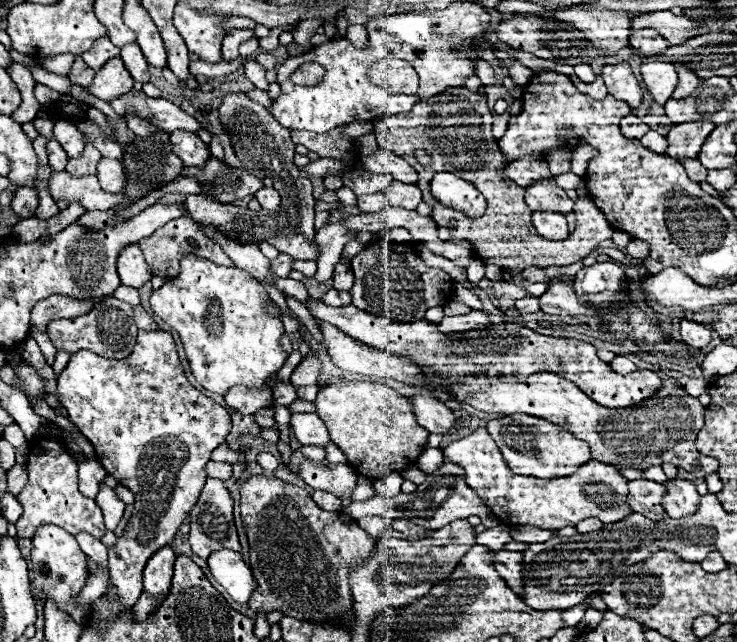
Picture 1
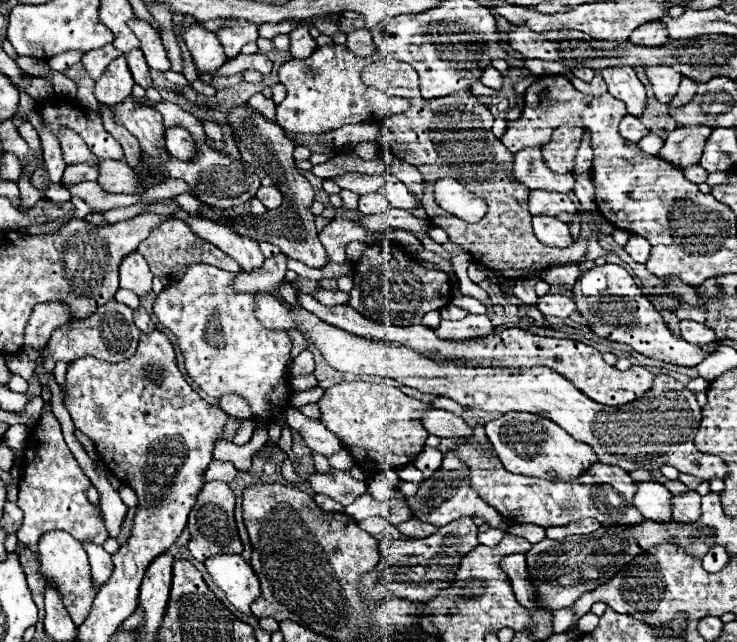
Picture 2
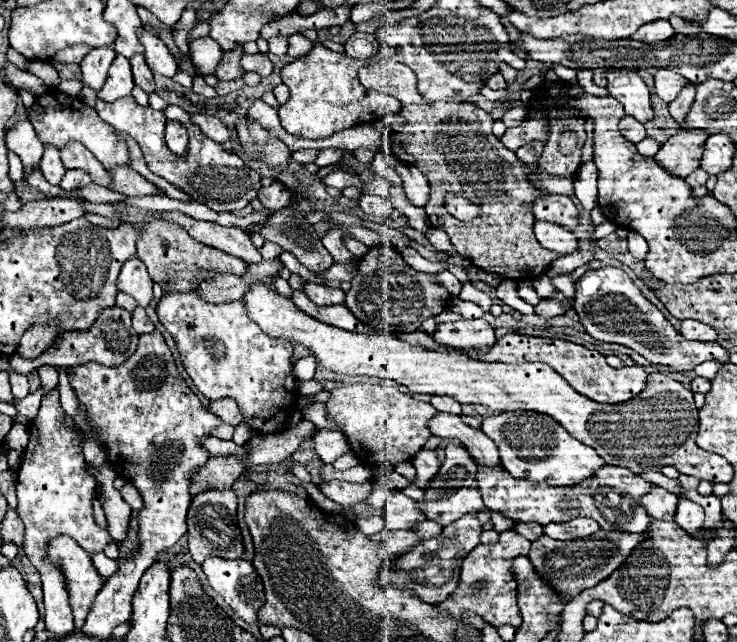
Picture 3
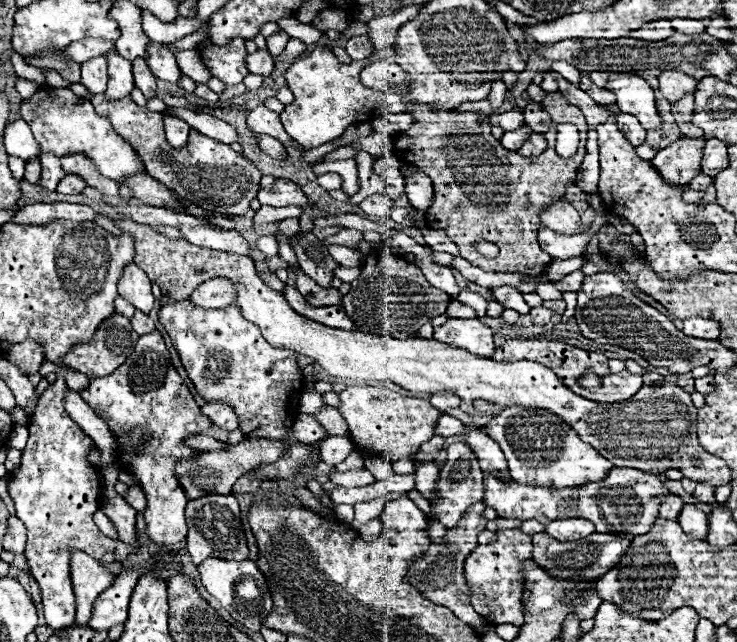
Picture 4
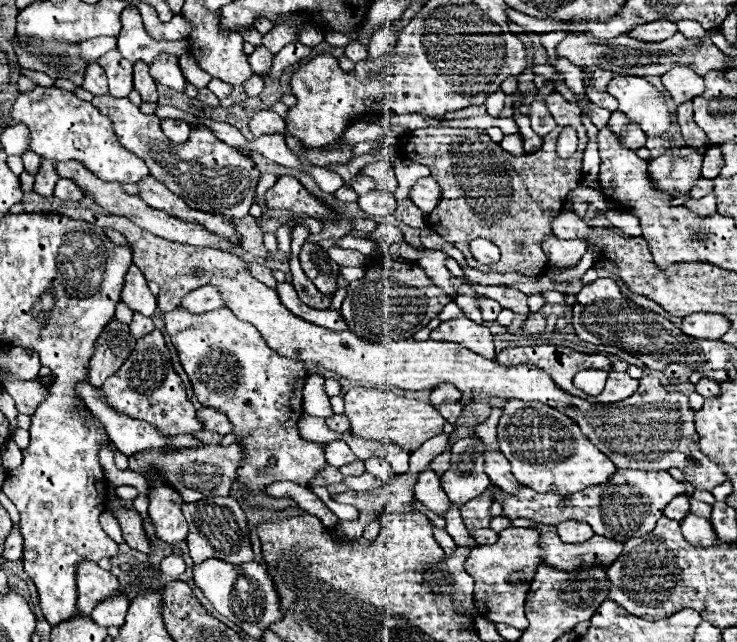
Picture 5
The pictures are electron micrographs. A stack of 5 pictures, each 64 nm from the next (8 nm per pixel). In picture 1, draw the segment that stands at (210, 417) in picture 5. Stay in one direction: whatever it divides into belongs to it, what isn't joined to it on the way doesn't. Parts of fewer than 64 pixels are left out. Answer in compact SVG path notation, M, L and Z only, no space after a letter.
M234 386L226 396L224 396L224 402L228 408L232 408L234 412L238 414L244 414L244 416L250 416L254 414L256 410L260 408L266 408L272 404L272 392L268 388L262 388L262 390L248 390L248 388L240 388L240 386Z

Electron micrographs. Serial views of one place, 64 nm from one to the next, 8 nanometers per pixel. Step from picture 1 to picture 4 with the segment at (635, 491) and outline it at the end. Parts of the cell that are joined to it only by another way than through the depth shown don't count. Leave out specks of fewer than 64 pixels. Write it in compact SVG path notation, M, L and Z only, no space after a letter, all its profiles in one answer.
M666 496L666 500L660 504L660 516L664 516L666 520L676 520L676 516L680 516L680 508L684 508L684 500L680 496Z

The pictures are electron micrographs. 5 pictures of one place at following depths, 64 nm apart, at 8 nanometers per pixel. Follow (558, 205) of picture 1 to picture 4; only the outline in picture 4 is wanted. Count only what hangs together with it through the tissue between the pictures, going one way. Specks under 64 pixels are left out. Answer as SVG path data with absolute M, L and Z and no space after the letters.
M566 200L548 206L542 212L542 224L552 228L554 232L564 232L566 236L572 236L572 232L584 232L578 212Z

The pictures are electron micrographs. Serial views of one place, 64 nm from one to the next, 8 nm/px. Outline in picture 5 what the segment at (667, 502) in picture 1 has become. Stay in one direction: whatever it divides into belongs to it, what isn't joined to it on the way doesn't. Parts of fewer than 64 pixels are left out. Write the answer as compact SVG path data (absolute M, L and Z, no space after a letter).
M688 514L682 522L682 534L684 538L690 542L690 544L704 544L704 546L716 546L720 544L716 540L716 534L712 532L712 524L710 520L702 518L702 516L696 516L696 514Z

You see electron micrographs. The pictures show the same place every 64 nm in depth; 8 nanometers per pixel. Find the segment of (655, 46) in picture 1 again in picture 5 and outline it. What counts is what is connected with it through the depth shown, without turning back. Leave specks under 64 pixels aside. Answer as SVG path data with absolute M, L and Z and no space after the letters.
M654 20L636 26L632 32L628 32L636 40L648 40L648 42L660 42L666 40L668 36L674 36L678 32L678 26L668 20Z

